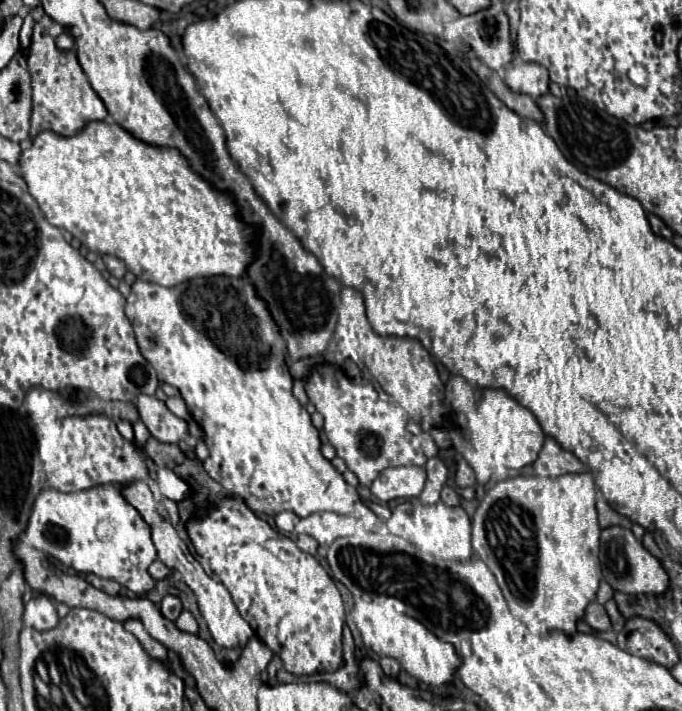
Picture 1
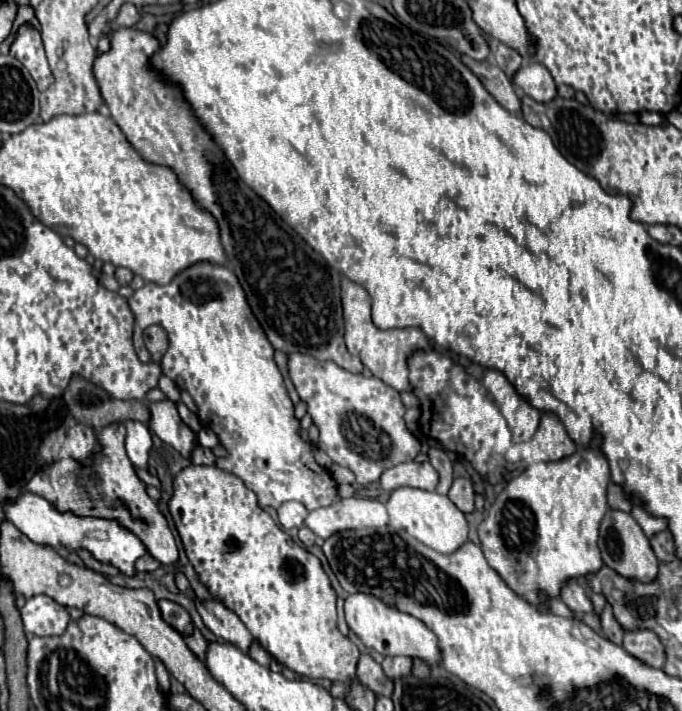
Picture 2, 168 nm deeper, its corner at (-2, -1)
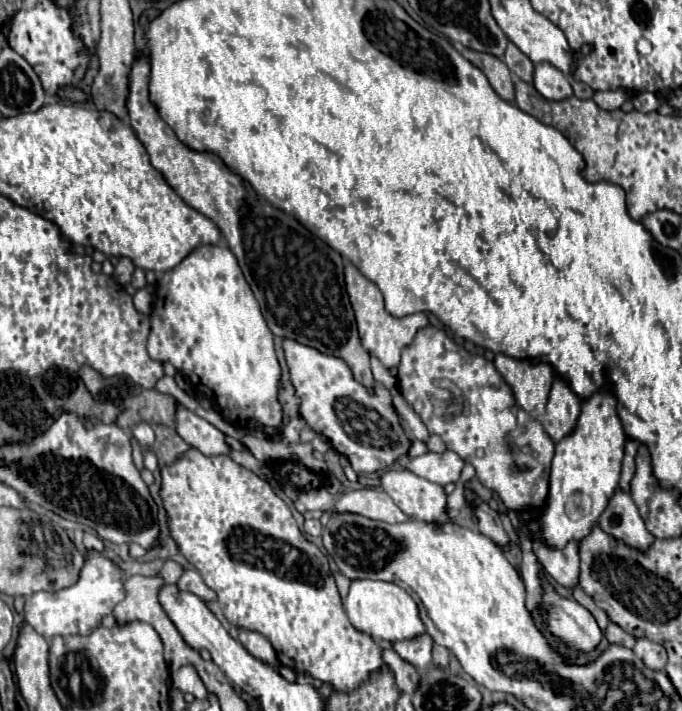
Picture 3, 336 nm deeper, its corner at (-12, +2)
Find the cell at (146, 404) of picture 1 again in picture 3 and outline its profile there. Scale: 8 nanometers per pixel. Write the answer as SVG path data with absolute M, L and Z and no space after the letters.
M178 407L176 411L176 431L188 445L200 449L204 455L228 455L230 451L224 433L186 407Z

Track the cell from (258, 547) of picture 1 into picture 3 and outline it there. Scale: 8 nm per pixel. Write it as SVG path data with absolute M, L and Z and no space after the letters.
M190 447L190 449L188 449L182 457L178 457L172 465L162 467L160 473L162 473L160 497L162 497L162 505L164 505L164 509L166 509L166 515L168 515L168 531L170 531L170 537L174 539L178 551L188 559L188 563L192 563L192 565L200 571L204 583L206 583L210 589L216 591L220 609L224 611L224 617L226 617L234 627L246 629L246 631L256 631L256 633L264 635L264 637L272 643L272 647L276 649L278 659L280 659L282 665L286 665L286 667L290 667L290 669L296 669L298 673L308 673L308 675L312 675L314 679L320 679L320 681L324 681L324 683L330 683L330 685L334 687L334 691L350 693L350 691L358 689L364 681L368 681L368 677L370 677L372 671L380 671L380 669L386 667L384 661L382 661L382 649L374 643L374 639L372 639L370 635L366 635L366 633L356 631L356 629L350 625L350 621L348 621L348 617L346 617L346 611L344 611L344 607L342 607L342 599L340 599L340 593L338 593L338 589L336 589L334 577L332 577L332 573L330 573L328 559L320 553L320 549L318 549L312 541L308 541L308 539L300 533L300 529L298 529L298 525L296 525L296 519L292 517L290 507L274 493L274 489L272 489L272 485L270 485L268 481L260 479L260 477L254 475L252 471L248 471L248 469L244 469L242 465L234 463L228 455L206 457L206 455L202 455L202 453L200 453L198 449L194 449L194 447Z

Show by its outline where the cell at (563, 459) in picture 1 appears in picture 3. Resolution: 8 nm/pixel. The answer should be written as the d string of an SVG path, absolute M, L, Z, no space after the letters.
M556 377L548 395L546 411L540 417L546 433L554 441L560 441L572 431L580 415L580 403L580 397L570 389L570 385L562 377Z

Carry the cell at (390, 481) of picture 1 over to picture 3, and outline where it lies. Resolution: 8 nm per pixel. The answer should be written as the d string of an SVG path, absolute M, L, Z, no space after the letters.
M454 451L426 453L408 463L408 469L412 473L416 473L418 477L424 477L432 483L438 483L438 485L456 483L462 467L464 467L464 461Z

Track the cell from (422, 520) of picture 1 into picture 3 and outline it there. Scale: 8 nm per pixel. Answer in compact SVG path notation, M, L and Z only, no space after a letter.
M388 469L380 477L384 493L388 493L394 503L418 521L446 523L446 493L440 485L420 479L408 469Z

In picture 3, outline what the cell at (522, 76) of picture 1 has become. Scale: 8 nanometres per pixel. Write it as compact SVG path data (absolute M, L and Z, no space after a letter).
M538 63L534 69L534 87L548 101L560 101L572 95L572 85L562 71L550 63Z

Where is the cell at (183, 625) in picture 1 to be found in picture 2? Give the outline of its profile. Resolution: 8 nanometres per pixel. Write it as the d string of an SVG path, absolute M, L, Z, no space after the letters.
M194 628L192 634L186 636L186 644L188 644L188 648L190 648L198 658L202 658L202 660L206 658L206 646L208 646L208 642L204 640L204 636L200 634L198 628Z

